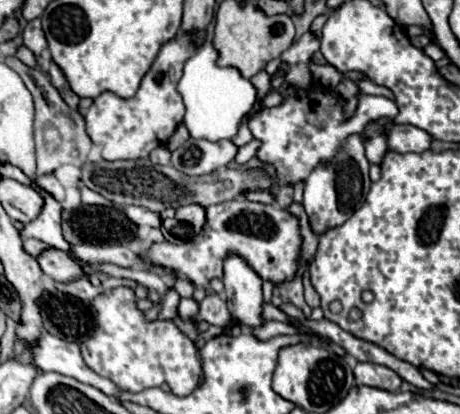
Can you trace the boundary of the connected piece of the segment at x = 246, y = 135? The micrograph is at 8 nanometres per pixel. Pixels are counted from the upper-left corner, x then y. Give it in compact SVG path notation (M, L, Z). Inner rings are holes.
M247 119L243 120L241 126L239 127L239 132L235 138L232 139L233 143L241 147L247 143L249 143L253 139L252 133L249 131L249 127L247 125Z

